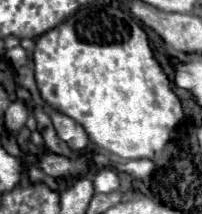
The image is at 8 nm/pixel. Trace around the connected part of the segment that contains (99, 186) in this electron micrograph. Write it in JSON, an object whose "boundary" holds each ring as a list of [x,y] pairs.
{"boundary":[[[100,169],[98,175],[94,175],[94,189],[96,193],[110,193],[120,187],[118,173],[114,169]]]}

